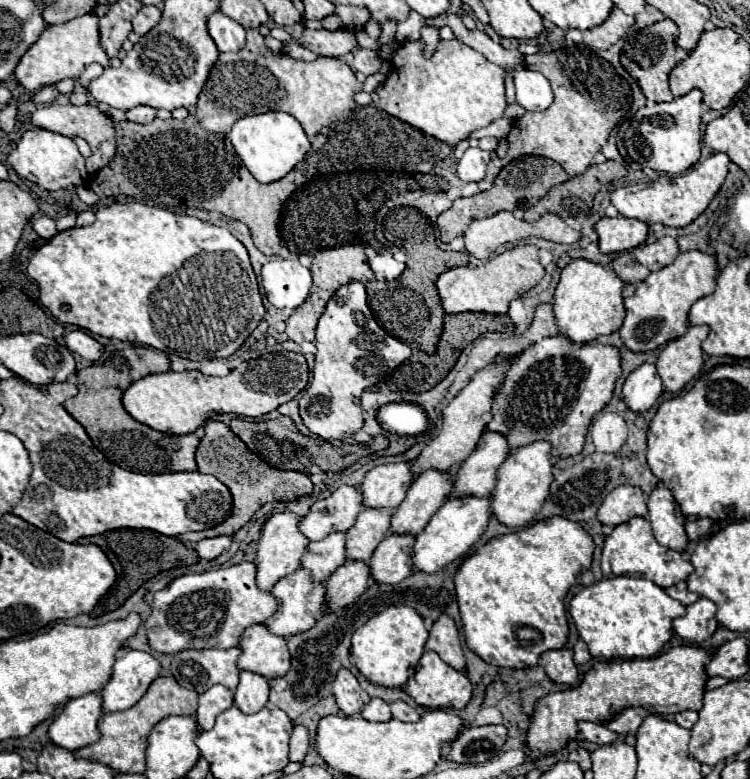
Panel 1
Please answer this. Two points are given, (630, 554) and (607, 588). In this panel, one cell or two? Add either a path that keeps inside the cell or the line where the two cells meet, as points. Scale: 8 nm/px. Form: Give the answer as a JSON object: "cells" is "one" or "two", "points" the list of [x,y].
{"cells":"two","points":[[603,577],[636,576],[653,581],[655,585],[665,590]]}

